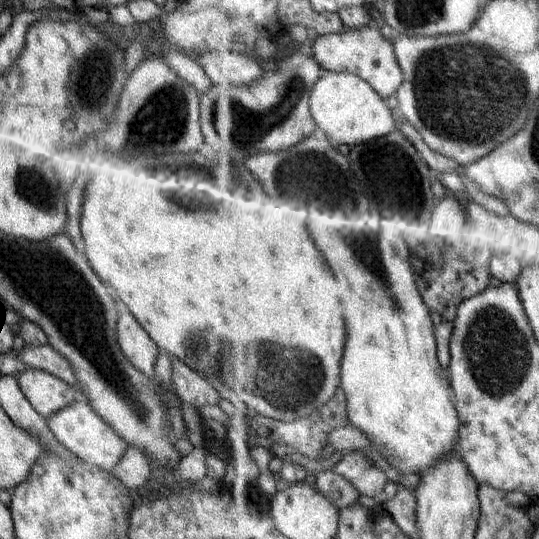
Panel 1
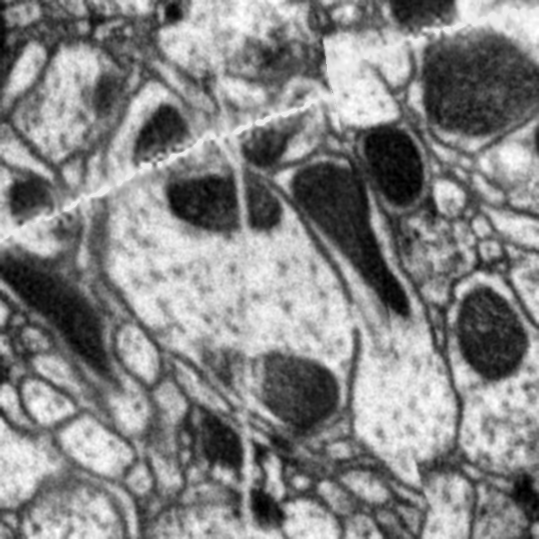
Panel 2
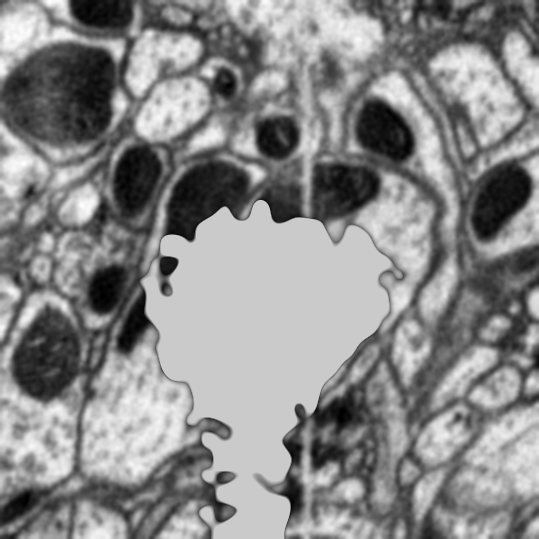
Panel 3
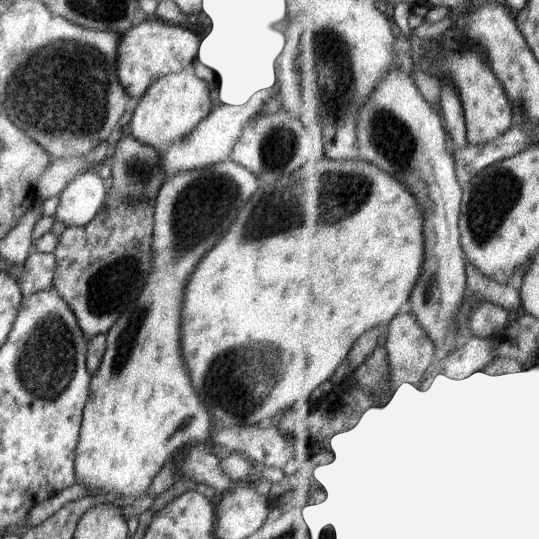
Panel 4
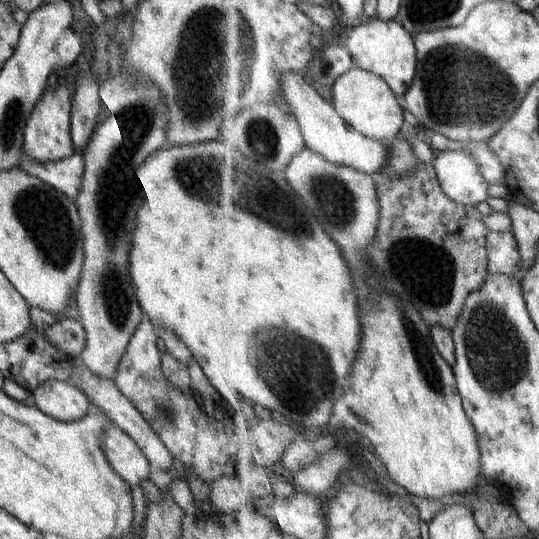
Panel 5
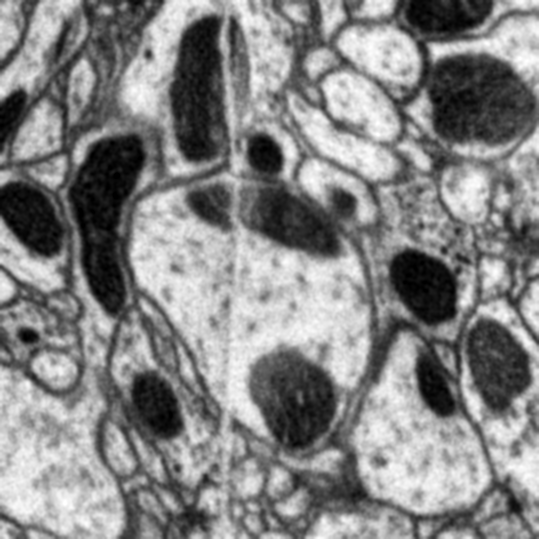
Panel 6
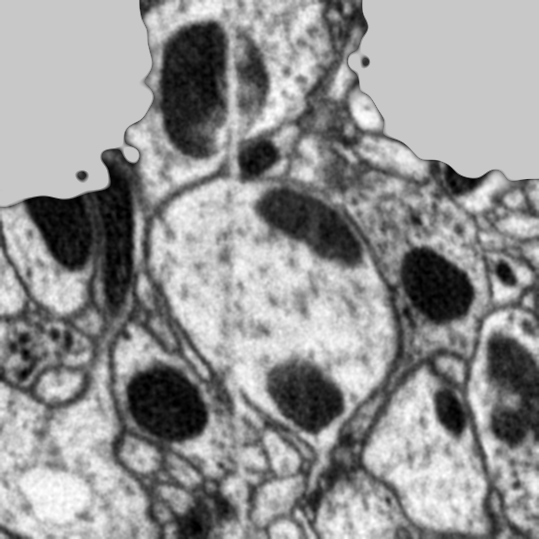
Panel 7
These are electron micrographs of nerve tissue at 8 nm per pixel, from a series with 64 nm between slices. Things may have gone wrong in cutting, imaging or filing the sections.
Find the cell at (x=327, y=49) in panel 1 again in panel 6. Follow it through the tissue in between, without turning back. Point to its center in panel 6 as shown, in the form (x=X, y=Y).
(x=387, y=52)

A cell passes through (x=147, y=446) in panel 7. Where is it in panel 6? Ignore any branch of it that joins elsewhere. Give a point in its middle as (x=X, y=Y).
(x=116, y=451)

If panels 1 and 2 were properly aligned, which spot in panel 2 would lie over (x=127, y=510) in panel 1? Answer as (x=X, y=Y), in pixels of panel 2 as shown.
(x=132, y=518)

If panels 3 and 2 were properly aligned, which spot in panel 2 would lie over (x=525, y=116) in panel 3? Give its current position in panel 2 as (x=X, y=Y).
(x=22, y=130)

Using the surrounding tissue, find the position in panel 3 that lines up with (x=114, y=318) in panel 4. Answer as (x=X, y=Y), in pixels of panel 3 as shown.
(x=113, y=319)

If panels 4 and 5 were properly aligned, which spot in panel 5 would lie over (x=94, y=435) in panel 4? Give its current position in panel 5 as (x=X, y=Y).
(x=449, y=425)

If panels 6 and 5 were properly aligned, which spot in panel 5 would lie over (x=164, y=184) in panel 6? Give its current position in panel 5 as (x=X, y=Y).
(x=159, y=158)

